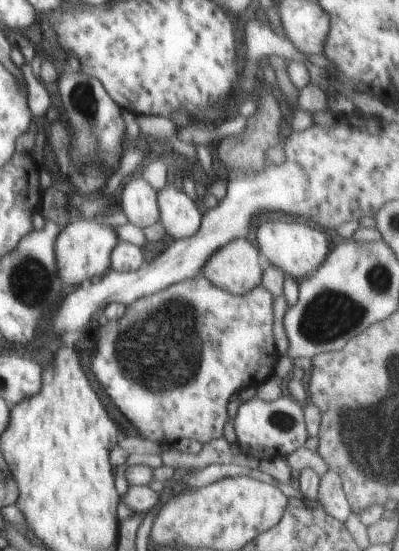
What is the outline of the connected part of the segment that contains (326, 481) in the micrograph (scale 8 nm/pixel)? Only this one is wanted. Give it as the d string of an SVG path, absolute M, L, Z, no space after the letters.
M327 470L320 476L316 500L333 518L343 523L351 516L352 510L346 491L343 490L342 477L337 471Z

